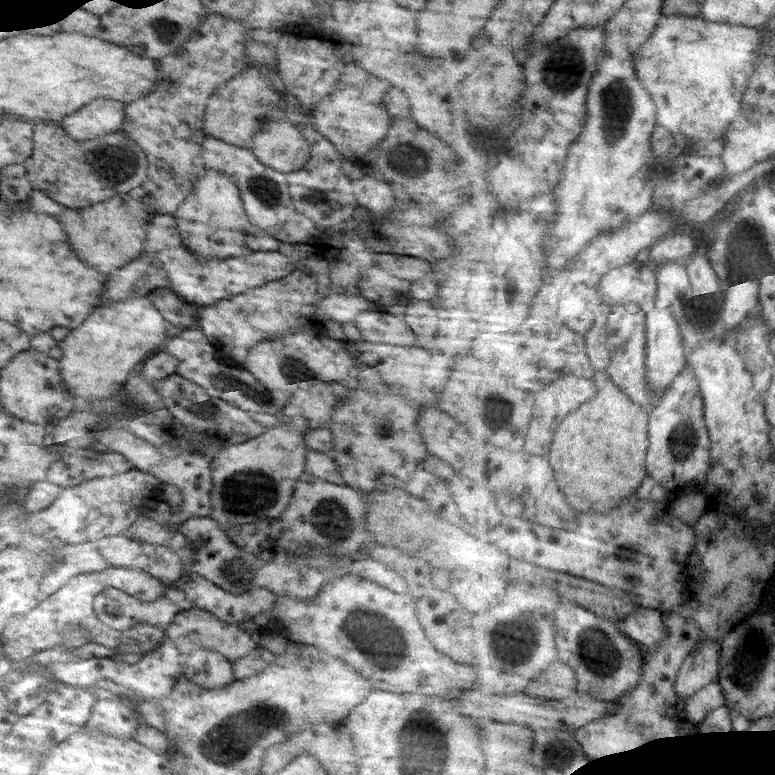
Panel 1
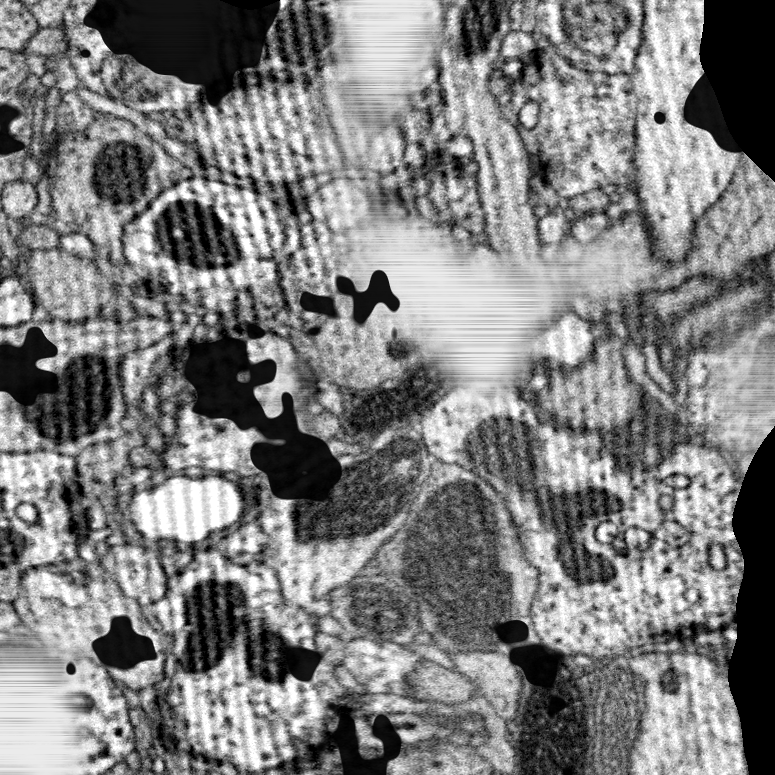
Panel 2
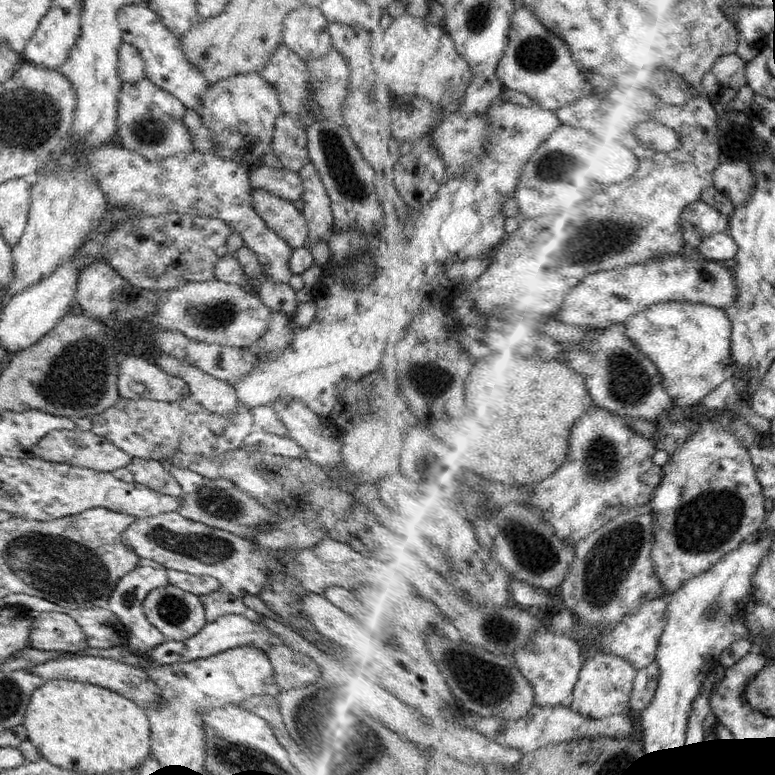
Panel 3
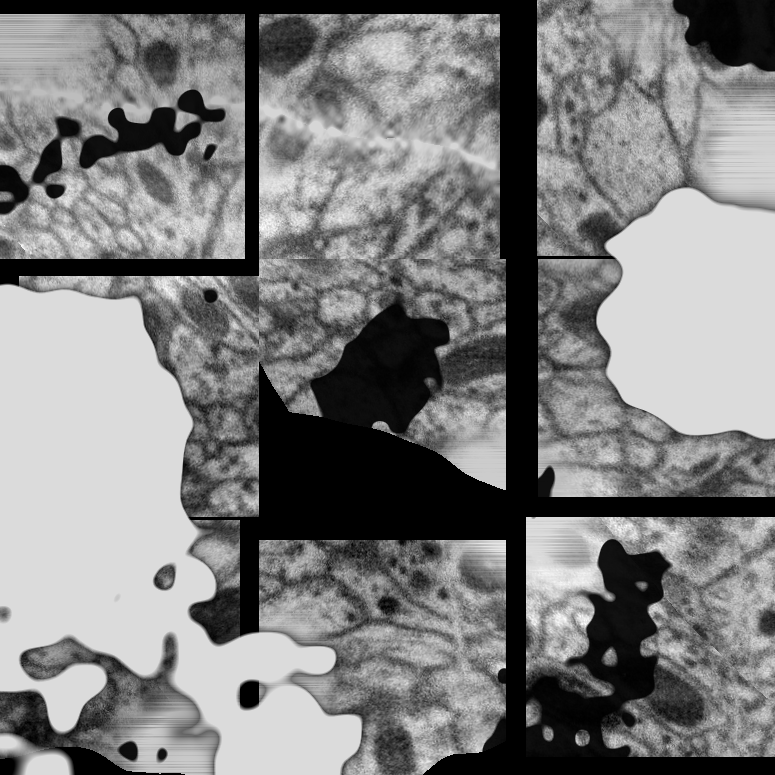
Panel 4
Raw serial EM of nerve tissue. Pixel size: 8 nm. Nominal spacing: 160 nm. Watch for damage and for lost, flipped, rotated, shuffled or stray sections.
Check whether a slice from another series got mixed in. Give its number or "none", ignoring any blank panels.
2

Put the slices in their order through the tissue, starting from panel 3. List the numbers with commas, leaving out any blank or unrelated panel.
3, 4, 1

